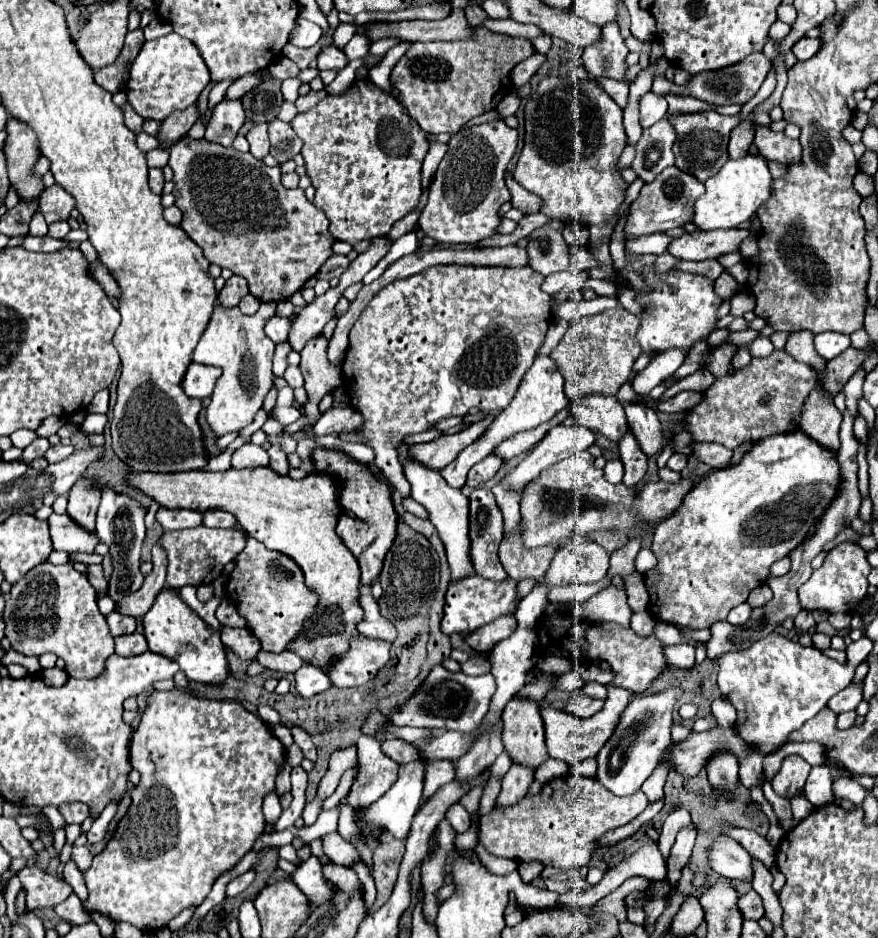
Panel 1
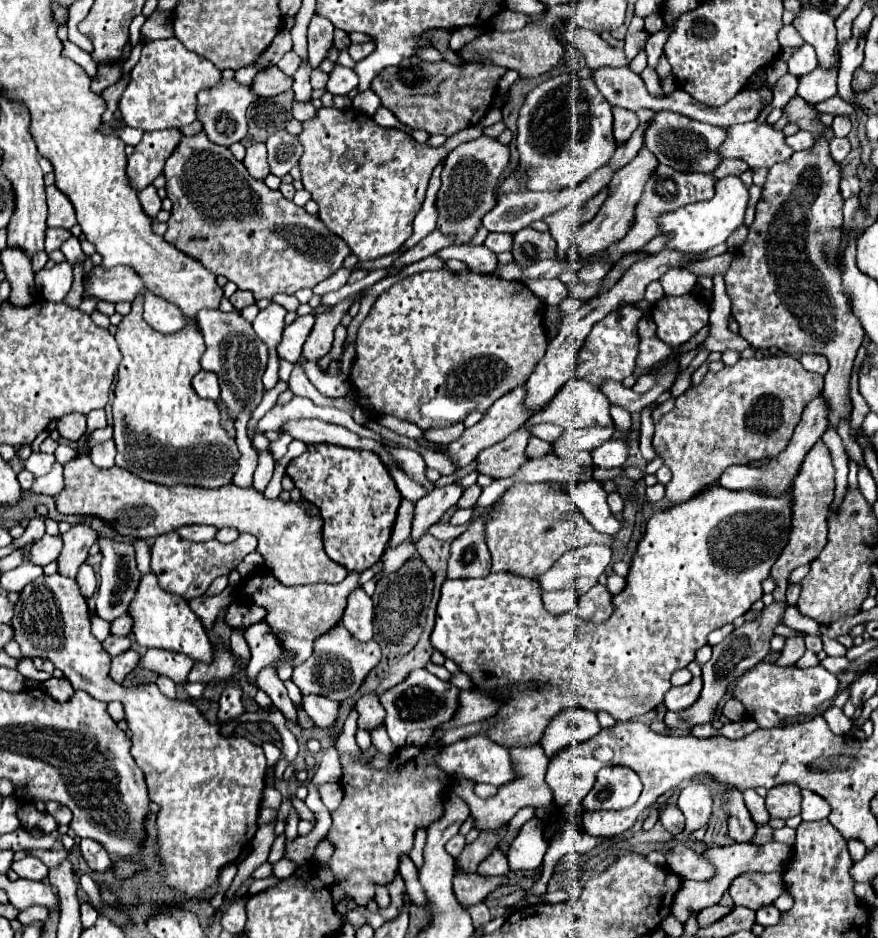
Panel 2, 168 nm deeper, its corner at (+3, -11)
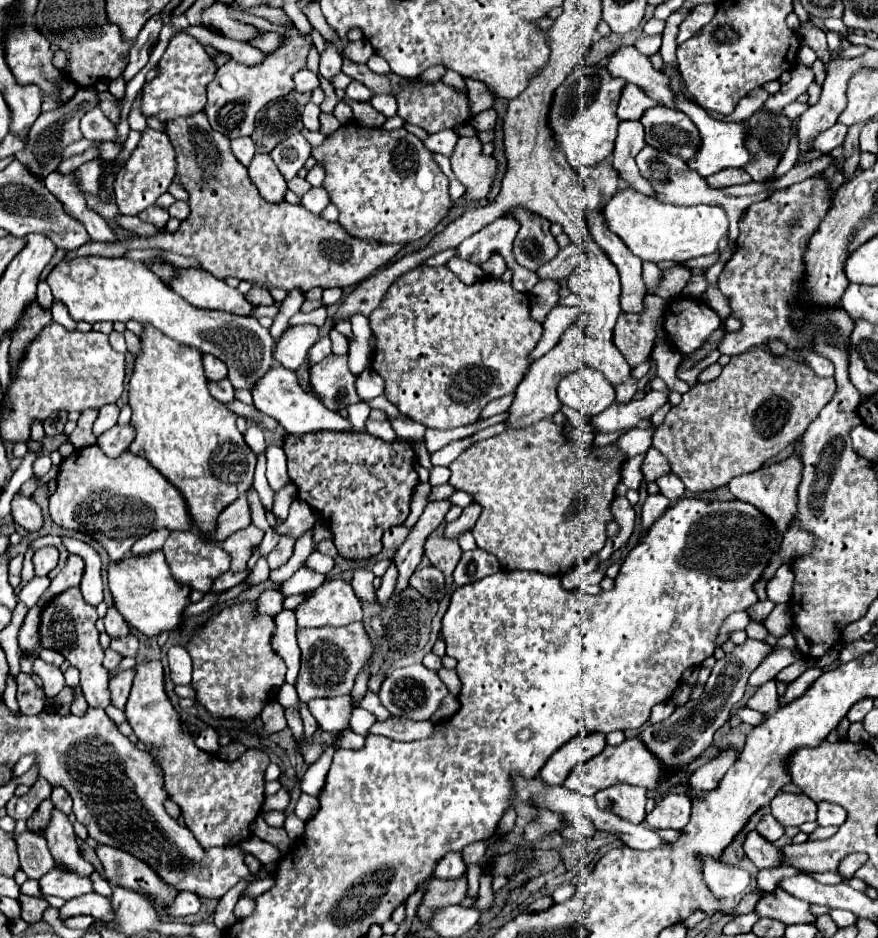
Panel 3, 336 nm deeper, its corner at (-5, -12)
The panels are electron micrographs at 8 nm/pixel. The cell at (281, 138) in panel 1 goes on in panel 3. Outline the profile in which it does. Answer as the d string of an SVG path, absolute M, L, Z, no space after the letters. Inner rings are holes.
M300 133L288 135L272 149L270 157L274 159L282 177L290 181L292 177L296 177L296 173L304 167L306 159L310 157L310 143Z

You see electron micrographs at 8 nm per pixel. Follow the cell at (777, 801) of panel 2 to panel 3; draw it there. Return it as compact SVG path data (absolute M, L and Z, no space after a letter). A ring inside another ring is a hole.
M778 793L770 803L772 815L780 825L802 825L816 819L816 803L808 795L796 793Z

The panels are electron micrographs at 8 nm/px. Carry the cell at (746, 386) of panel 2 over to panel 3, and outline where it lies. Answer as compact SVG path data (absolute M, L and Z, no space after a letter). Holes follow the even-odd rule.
M750 349L734 355L722 373L708 383L696 383L682 403L672 407L666 421L654 431L654 447L670 461L672 471L682 479L688 491L704 493L728 485L730 479L760 469L766 461L776 457L784 447L798 441L808 425L818 417L822 407L836 391L834 377L818 377L814 371L796 359L776 357L764 349Z

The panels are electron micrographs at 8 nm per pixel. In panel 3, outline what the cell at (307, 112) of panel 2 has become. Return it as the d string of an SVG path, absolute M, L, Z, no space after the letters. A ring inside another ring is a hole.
M327 113L320 114L319 122L320 132L325 136L334 133L342 125L333 114Z

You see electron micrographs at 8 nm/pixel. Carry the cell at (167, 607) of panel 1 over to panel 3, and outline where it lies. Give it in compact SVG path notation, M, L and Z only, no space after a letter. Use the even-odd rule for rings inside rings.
M162 551L144 557L128 557L108 567L108 585L114 597L116 607L122 611L124 619L144 633L146 637L158 637L164 631L176 631L182 627L184 611L192 603L190 591L186 585L180 585L172 579L168 563Z

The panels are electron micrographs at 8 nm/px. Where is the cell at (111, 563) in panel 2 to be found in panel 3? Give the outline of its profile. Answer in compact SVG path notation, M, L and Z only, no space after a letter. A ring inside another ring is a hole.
M114 605L108 607L106 617L104 617L104 625L106 625L106 633L110 637L120 637L120 635L128 635L130 633L128 623L124 621L124 617L120 615L120 611Z

